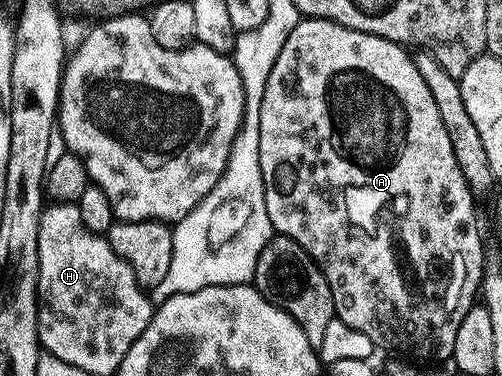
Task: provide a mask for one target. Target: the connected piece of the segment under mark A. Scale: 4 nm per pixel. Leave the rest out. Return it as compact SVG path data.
M304 17L297 28L289 32L289 40L285 40L281 53L277 55L277 64L273 64L273 72L269 72L265 96L261 96L261 176L265 208L269 212L272 231L285 234L301 244L307 255L319 263L325 280L329 280L329 292L333 292L336 318L349 324L349 328L357 328L357 332L365 332L376 348L383 349L384 346L387 350L400 350L403 353L400 355L412 359L447 360L454 352L457 328L461 328L465 312L476 305L483 284L483 234L479 231L479 218L475 215L476 195L465 176L461 176L461 168L457 164L457 156L453 156L449 132L445 132L445 124L441 124L441 112L437 112L433 92L429 92L429 84L421 80L414 57L406 52L398 42L345 28L324 18Z

